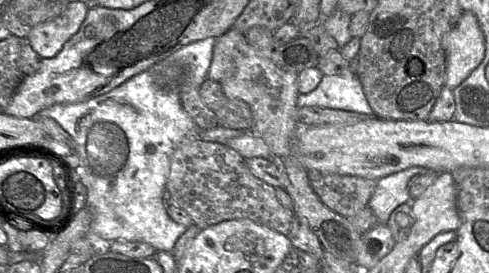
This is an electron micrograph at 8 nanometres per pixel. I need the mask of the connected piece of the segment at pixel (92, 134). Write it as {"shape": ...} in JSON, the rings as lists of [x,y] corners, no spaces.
{"shape":[[[208,37],[190,43],[108,93],[81,103],[55,104],[39,113],[57,121],[76,144],[77,174],[87,189],[86,207],[93,215],[90,230],[85,238],[96,248],[96,253],[102,245],[115,240],[145,242],[152,245],[156,251],[171,253],[177,240],[188,228],[168,216],[162,199],[173,152],[186,140],[199,138],[225,145],[227,140],[244,133],[244,130],[219,125],[212,130],[200,131],[181,105],[181,93],[199,89],[208,78],[216,41],[215,37]]]}

